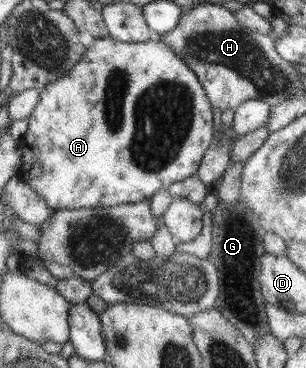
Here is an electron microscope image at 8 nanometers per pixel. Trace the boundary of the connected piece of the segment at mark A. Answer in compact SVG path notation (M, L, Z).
M108 36L107 38L95 38L93 43L86 49L82 59L68 71L64 77L56 79L52 83L47 83L39 92L39 101L27 119L28 131L24 133L22 140L24 147L28 151L24 153L24 163L18 176L28 183L32 190L36 190L40 196L44 197L48 207L63 209L82 209L96 206L108 207L126 203L136 203L138 201L150 202L152 195L156 191L168 189L173 182L188 179L190 175L196 174L202 157L206 155L206 149L210 147L214 138L214 127L212 120L212 105L206 95L205 87L200 84L198 76L192 72L186 62L162 40L148 40L147 42L121 42Z

